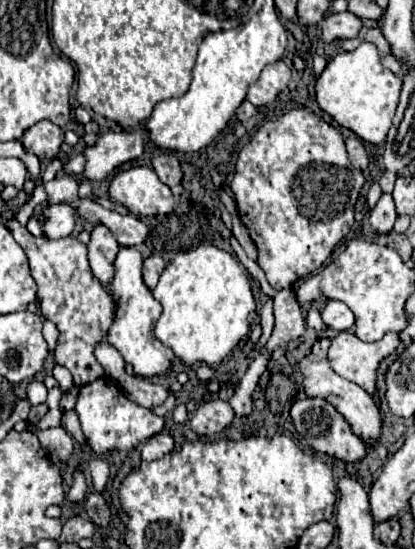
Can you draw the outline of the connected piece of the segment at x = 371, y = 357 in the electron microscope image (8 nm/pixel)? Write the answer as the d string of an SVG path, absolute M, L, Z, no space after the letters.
M341 332L333 338L328 351L331 368L340 376L367 388L377 398L379 362L391 356L399 346L395 332L385 334L379 342L361 342L353 332Z

